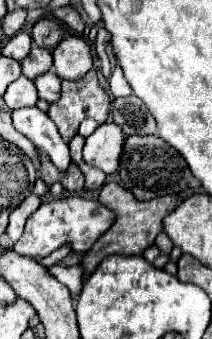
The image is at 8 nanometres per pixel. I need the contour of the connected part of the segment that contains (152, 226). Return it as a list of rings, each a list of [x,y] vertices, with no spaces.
[[[108,182],[102,186],[100,190],[100,198],[102,204],[106,204],[114,214],[116,214],[116,222],[112,224],[112,228],[92,246],[92,250],[88,250],[82,258],[82,266],[86,268],[86,276],[90,276],[90,272],[96,270],[96,266],[110,254],[122,254],[122,256],[132,256],[132,254],[142,254],[146,248],[150,248],[154,244],[154,238],[158,236],[158,232],[162,232],[162,218],[168,216],[180,202],[182,196],[172,194],[172,196],[160,196],[154,200],[136,200],[132,192],[124,190],[122,186],[118,186],[116,182]]]

